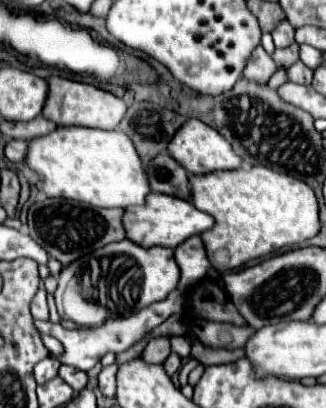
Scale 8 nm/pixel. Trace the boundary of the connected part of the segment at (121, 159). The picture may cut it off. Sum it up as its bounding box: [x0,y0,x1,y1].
[27,128,151,208]

